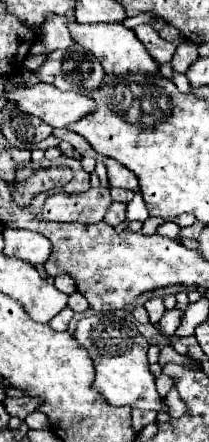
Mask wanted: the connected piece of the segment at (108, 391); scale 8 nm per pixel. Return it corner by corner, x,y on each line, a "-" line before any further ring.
116,313
90,315
78,321
76,341
86,347
96,361
98,381
94,387
106,397
110,405
130,405
136,409
152,409
152,411
168,411
164,399
156,391
154,375
150,373
150,363
146,359
150,343
140,335
134,323

